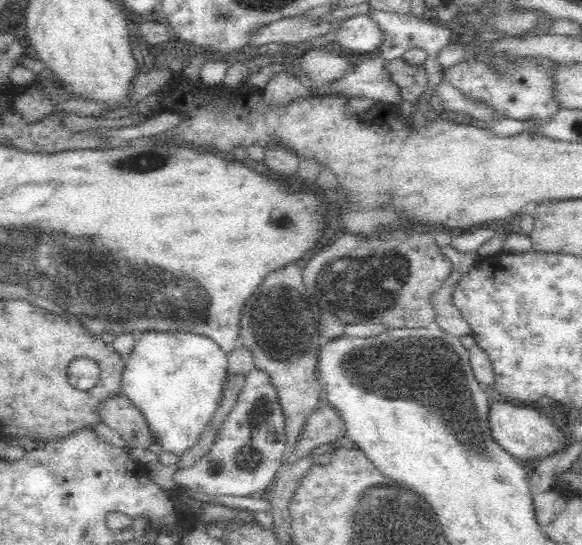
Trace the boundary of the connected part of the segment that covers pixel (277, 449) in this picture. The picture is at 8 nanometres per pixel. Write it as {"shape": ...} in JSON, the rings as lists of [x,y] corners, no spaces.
{"shape":[[[259,366],[246,372],[241,392],[213,438],[205,454],[195,458],[195,462],[179,468],[174,480],[179,486],[200,493],[219,496],[253,496],[267,493],[277,481],[278,474],[285,468],[288,442],[286,424],[280,394],[273,382],[272,374]]]}

